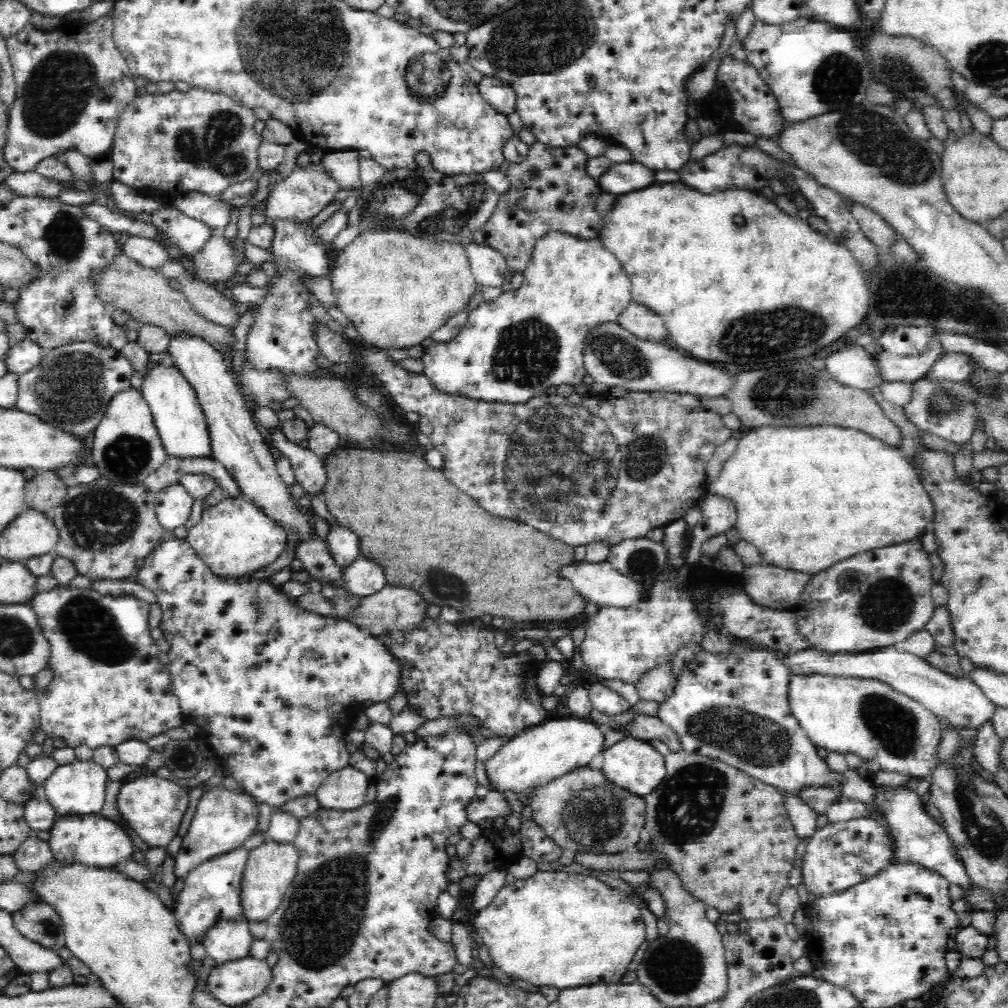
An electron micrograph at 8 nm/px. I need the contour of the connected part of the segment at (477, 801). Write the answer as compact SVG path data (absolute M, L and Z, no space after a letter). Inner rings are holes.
M490 790L484 798L474 797L467 808L467 817L470 822L479 824L482 821L498 818L506 820L513 815L512 799L498 791Z

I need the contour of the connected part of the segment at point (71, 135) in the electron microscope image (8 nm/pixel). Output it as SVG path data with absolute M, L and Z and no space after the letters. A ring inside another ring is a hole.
M112 11L100 20L102 60L98 42L94 42L96 54L88 48L92 44L86 44L86 54L82 54L72 36L66 38L66 34L54 32L54 46L46 46L46 32L40 32L32 23L7 38L17 95L8 114L4 157L15 173L34 171L43 158L67 149L78 150L90 158L111 154L120 115L141 92L113 41Z

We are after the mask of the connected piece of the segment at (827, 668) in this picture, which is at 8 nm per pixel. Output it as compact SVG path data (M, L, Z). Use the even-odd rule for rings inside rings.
M888 646L867 653L823 653L815 649L802 650L789 653L784 658L792 677L797 675L833 675L843 678L875 679L884 682L895 692L908 696L911 700L920 702L937 717L944 716L949 724L961 726L962 728L976 729L983 722L990 721L995 713L995 703L987 698L967 678L957 680L927 662L918 655L904 654L896 651L894 646Z

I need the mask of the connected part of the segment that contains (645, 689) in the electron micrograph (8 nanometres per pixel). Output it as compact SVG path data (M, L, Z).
M666 660L660 667L645 671L635 686L639 698L644 701L661 703L667 698L666 690L670 686L671 660Z

